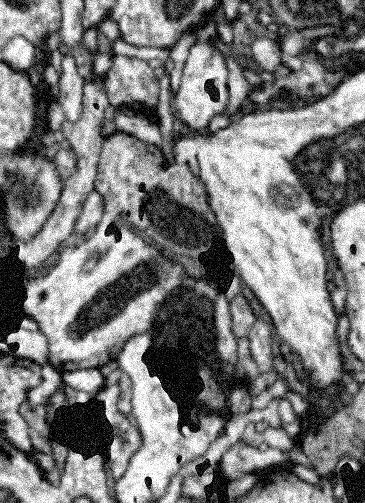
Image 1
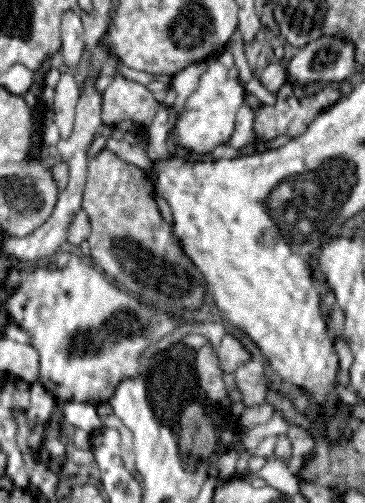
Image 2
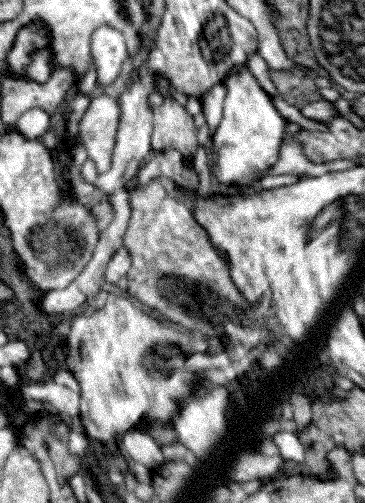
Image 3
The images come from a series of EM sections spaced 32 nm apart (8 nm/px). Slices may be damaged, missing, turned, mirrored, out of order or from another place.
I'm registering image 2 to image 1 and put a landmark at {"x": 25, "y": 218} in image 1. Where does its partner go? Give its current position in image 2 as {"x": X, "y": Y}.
{"x": 22, "y": 217}

